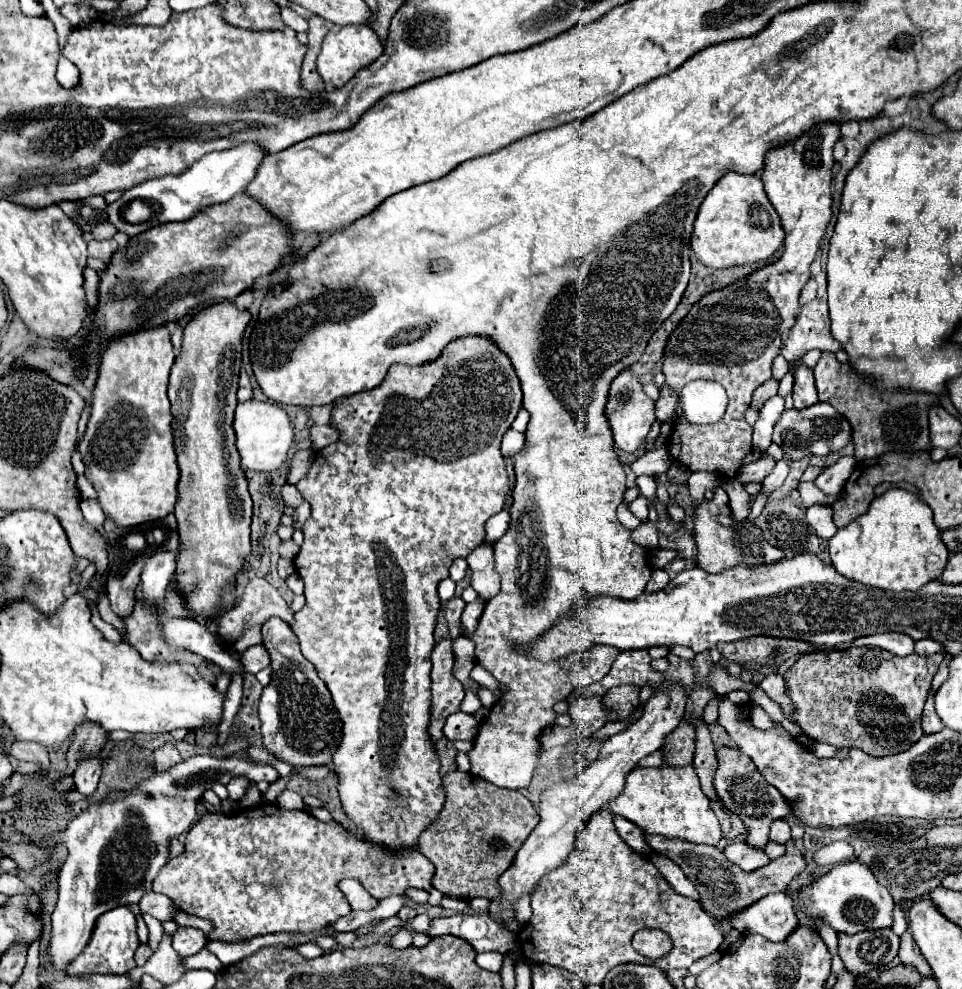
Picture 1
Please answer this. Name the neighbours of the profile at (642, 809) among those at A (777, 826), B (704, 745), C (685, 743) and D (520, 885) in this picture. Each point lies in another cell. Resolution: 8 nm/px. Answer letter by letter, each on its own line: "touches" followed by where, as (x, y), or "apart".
A: apart
B: touches (700, 783)
C: touches (677, 766)
D: touches (622, 789)

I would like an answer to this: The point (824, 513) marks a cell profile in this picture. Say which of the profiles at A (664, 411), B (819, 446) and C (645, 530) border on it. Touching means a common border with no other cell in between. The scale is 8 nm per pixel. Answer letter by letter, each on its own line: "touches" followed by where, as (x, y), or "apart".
A: apart
B: apart
C: apart

